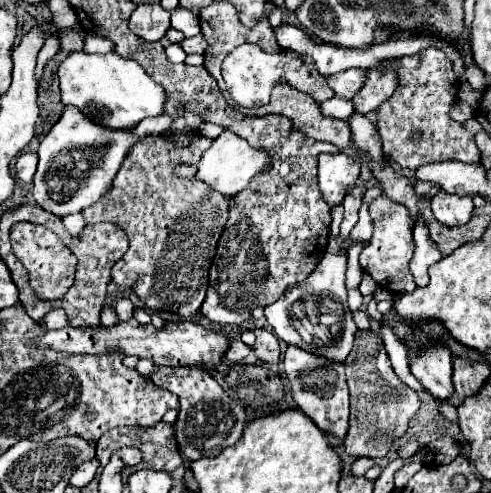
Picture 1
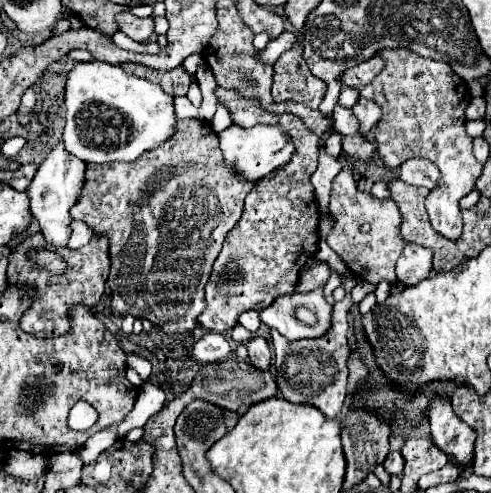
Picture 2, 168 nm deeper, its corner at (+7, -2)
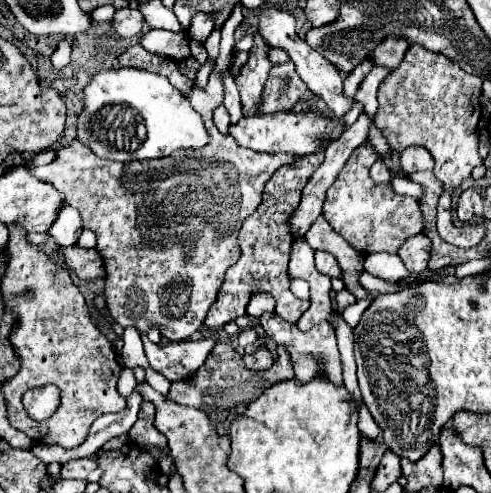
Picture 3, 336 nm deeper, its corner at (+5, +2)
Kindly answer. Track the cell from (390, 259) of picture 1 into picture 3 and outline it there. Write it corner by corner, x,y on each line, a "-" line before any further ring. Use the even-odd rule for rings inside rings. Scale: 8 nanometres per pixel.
363,142
353,150
339,178
327,190
323,216
335,228
335,232
339,232
359,252
395,254
409,236
415,236
423,230
423,216
421,216
419,202
415,198
395,194
391,184
377,184
371,180
369,168
377,158
379,156
369,142

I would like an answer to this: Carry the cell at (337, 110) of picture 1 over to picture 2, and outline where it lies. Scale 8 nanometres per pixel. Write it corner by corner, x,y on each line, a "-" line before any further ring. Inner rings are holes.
343,88
339,96
339,104
345,104
345,108
351,108
359,100
359,90
353,88

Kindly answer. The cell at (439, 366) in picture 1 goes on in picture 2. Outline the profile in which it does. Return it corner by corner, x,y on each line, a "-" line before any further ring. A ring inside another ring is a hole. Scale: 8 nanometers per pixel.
433,396
427,408
433,442
451,456
455,464
469,466
473,460
475,432
465,426
453,412
447,396

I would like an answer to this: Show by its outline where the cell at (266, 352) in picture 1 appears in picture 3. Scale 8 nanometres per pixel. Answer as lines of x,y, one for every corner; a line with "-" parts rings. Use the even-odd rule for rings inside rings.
261,348
261,350
257,350
255,354
245,354
243,356
245,360
245,366
249,368
249,370
267,370
267,368
271,368
271,364
273,364
273,356
271,356
271,352
267,350
267,348

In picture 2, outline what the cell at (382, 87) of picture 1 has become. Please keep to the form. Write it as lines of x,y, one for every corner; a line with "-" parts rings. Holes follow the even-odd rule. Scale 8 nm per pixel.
363,96
357,100
357,104
353,106
353,114
357,116
359,124
361,124
361,134
365,136
381,118
381,106
375,104
373,100
365,100

